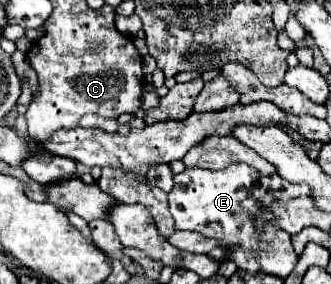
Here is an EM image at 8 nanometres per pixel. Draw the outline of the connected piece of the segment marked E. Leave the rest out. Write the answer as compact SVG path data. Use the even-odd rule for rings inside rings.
M233 163L231 167L225 167L221 171L211 171L211 169L185 169L183 173L173 177L173 189L169 193L169 211L175 219L175 229L185 229L185 231L195 231L201 233L209 239L217 239L223 243L225 249L235 249L243 247L255 255L259 261L265 255L265 243L261 241L261 233L265 225L275 225L277 217L275 211L271 209L275 203L287 203L297 197L309 197L311 187L301 185L301 183L291 183L283 179L281 175L263 175L257 169L249 167L247 163Z

